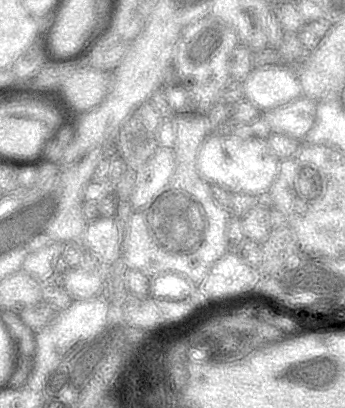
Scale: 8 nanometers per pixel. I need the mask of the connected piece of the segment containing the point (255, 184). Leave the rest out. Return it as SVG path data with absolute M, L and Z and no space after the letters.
M208 135L197 154L196 167L209 183L216 183L231 193L266 197L277 176L279 161L267 140L243 139L235 135Z

